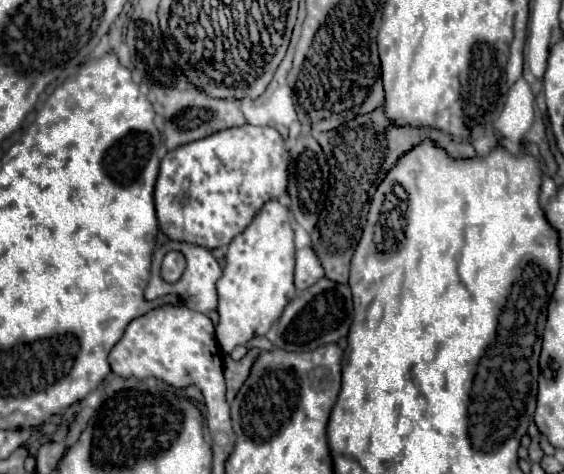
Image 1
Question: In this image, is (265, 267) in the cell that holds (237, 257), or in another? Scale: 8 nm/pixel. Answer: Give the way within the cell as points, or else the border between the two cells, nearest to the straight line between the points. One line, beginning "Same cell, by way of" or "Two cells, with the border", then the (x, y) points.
Same cell, by way of (250, 261)

